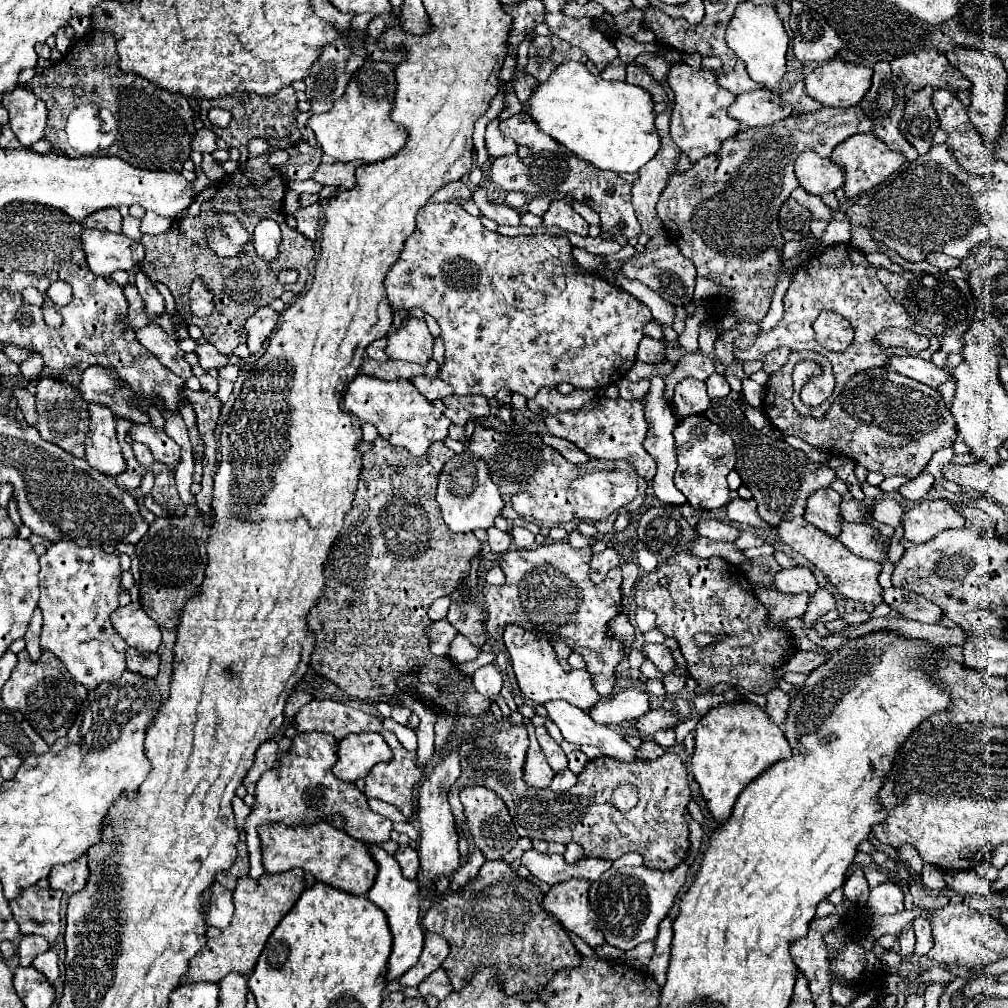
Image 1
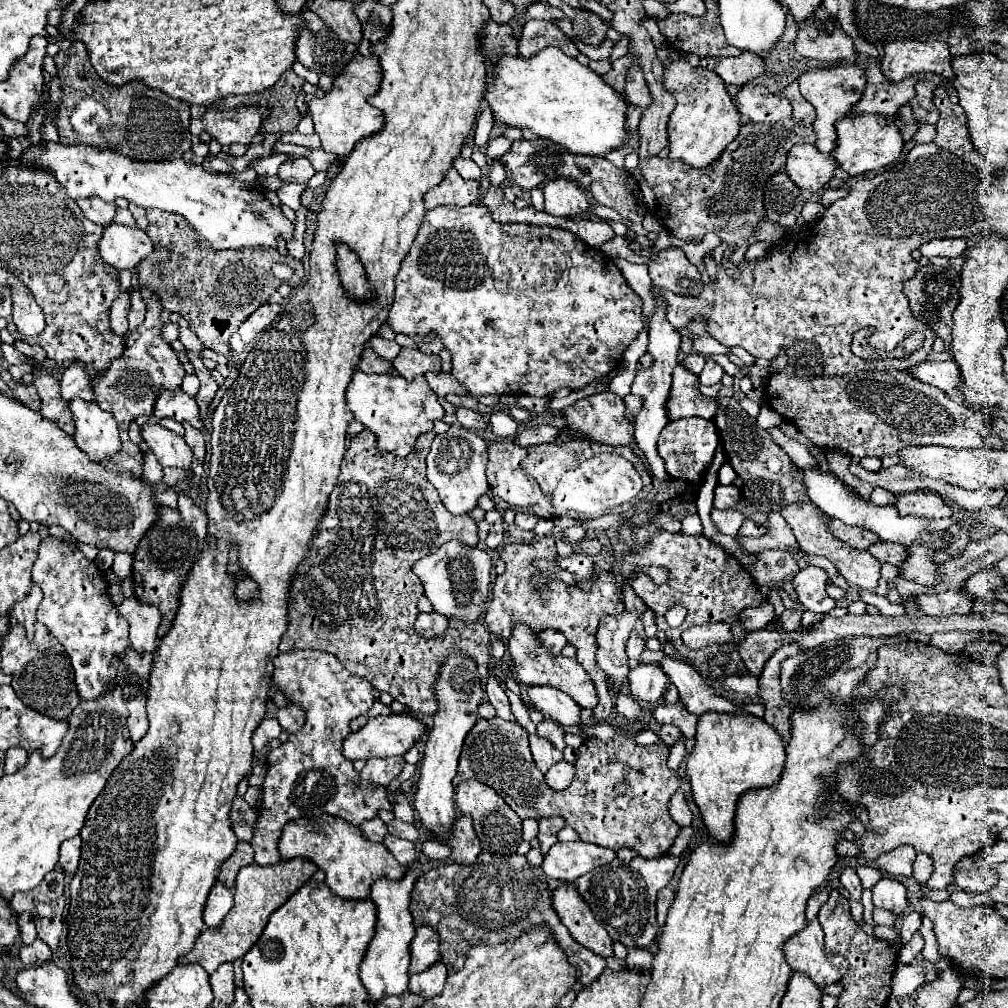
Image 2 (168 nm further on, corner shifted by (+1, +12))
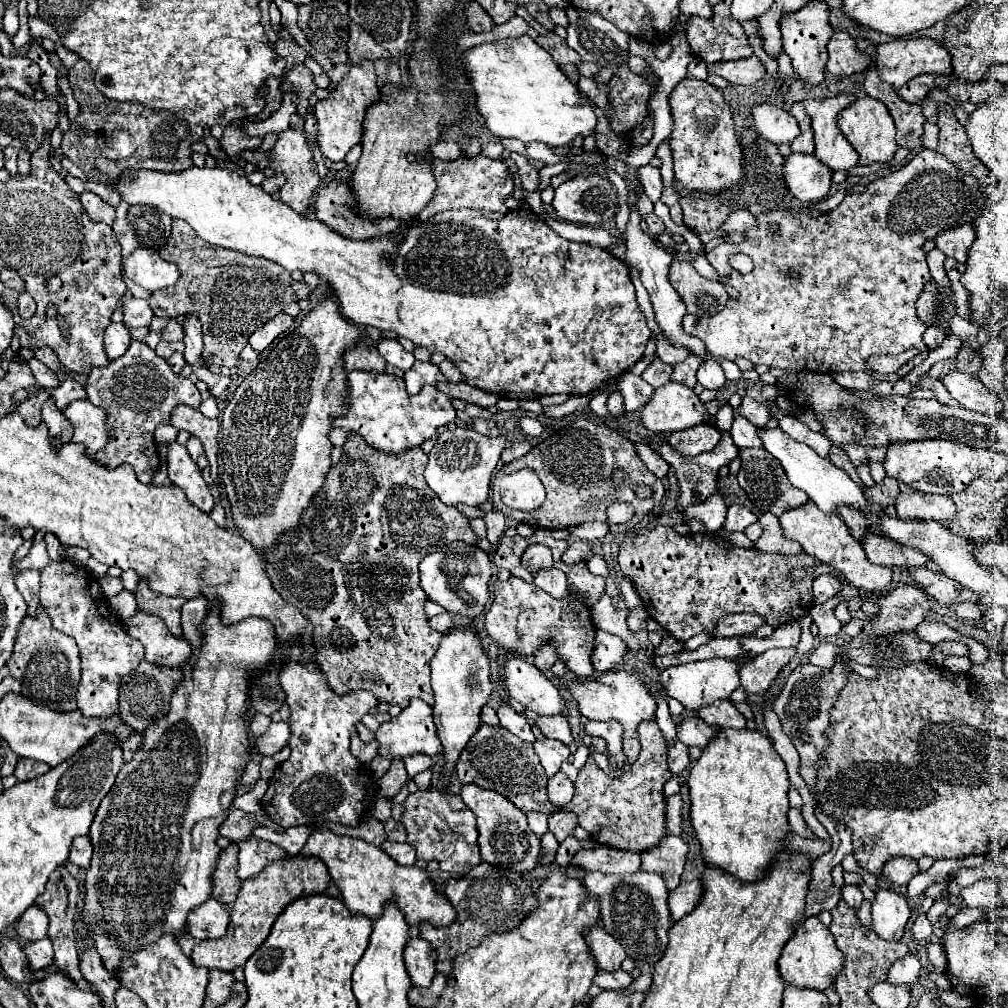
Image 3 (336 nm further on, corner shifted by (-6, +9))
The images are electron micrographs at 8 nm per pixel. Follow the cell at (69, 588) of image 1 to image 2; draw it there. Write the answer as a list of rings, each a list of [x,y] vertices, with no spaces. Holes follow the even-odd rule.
[[[48,536],[40,542],[40,550],[38,550],[38,560],[32,568],[32,580],[34,584],[38,584],[44,592],[44,600],[38,606],[36,612],[36,620],[40,624],[44,624],[52,636],[58,638],[58,642],[64,646],[66,654],[72,660],[74,672],[76,672],[76,684],[78,684],[78,694],[82,700],[94,700],[98,698],[106,684],[114,682],[120,658],[124,656],[124,650],[130,646],[128,640],[128,622],[124,618],[120,618],[116,604],[110,600],[108,594],[108,582],[102,570],[98,570],[98,566],[88,560],[82,550],[78,550],[78,542],[68,542],[62,538],[54,538]]]

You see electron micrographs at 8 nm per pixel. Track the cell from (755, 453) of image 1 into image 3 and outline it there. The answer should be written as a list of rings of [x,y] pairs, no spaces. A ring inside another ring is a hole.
[[[739,449],[739,455],[743,459],[741,469],[737,473],[739,485],[759,511],[769,511],[775,517],[779,517],[781,513],[797,509],[799,505],[805,505],[809,501],[809,497],[801,493],[801,489],[789,485],[781,463],[775,457],[771,457],[765,449]]]

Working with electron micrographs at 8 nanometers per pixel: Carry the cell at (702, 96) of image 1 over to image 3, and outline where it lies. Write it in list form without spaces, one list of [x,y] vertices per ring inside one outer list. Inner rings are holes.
[[[685,77],[673,89],[669,97],[673,131],[669,135],[669,145],[673,151],[673,173],[675,179],[691,193],[721,193],[727,189],[737,189],[745,185],[741,171],[741,149],[735,135],[735,123],[731,111],[723,101],[723,95],[695,77]]]

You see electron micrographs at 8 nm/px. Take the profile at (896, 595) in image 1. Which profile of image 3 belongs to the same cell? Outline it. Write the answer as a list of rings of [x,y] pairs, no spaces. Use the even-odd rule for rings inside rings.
[[[957,603],[957,605],[953,605],[953,613],[959,619],[971,621],[971,623],[975,623],[975,621],[981,619],[981,611],[979,611],[977,603]]]

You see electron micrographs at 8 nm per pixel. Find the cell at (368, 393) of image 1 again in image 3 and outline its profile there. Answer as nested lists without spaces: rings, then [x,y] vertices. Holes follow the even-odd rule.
[[[351,371],[347,373],[347,413],[341,421],[333,421],[333,427],[343,427],[359,433],[369,445],[387,453],[399,453],[411,447],[419,447],[427,439],[437,437],[439,427],[447,427],[455,421],[457,411],[451,405],[451,397],[425,385],[419,395],[405,391],[403,377],[375,371]]]

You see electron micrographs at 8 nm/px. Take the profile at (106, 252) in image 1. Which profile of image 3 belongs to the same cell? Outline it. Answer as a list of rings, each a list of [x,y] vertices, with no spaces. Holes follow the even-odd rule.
[[[139,247],[131,253],[131,257],[123,263],[125,275],[143,289],[159,291],[171,287],[179,279],[179,269],[173,263],[167,263],[159,257],[155,249]]]

